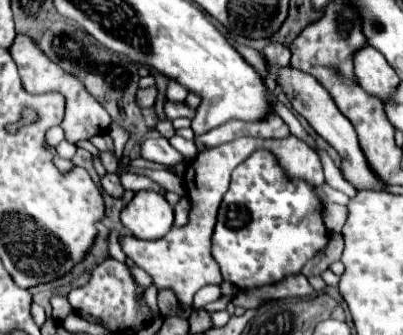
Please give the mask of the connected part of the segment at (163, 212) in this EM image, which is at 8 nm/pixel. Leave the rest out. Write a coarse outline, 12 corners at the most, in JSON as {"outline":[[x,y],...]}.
{"outline":[[139,191],[121,211],[125,231],[161,239],[173,225],[163,193]]}

